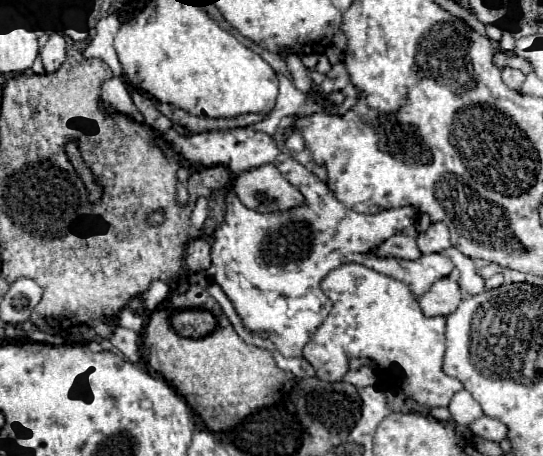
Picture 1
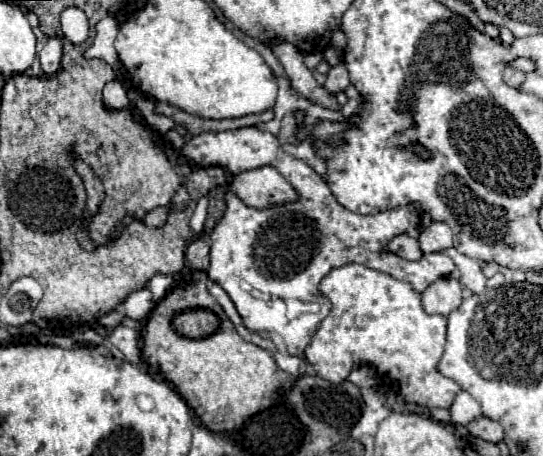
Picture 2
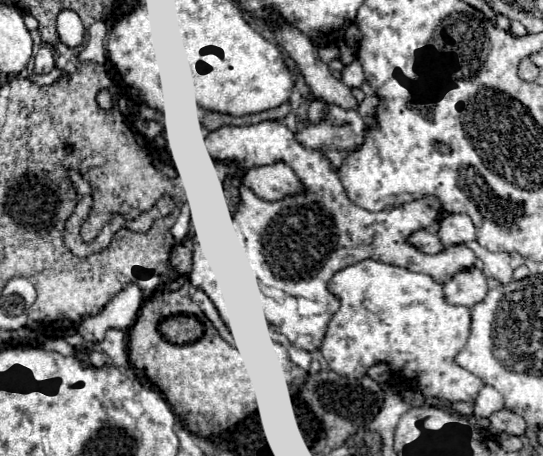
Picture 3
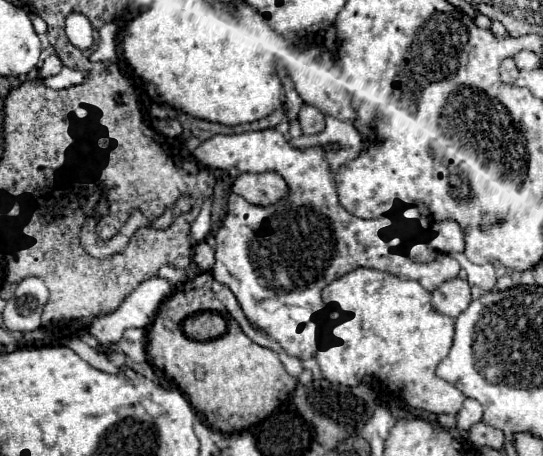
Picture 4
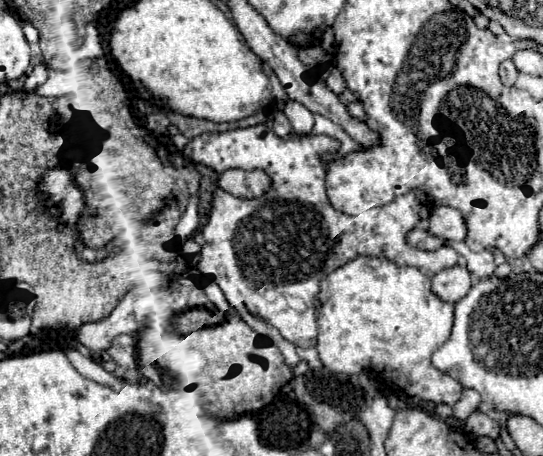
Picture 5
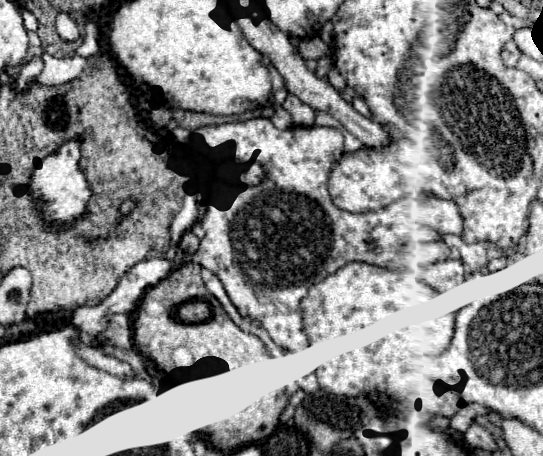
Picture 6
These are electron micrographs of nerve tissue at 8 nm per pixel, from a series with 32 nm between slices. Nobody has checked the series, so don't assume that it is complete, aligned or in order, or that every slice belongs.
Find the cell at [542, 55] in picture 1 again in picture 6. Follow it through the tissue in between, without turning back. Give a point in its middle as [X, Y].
[471, 130]

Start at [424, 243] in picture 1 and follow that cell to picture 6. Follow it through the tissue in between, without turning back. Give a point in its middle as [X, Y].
[442, 215]

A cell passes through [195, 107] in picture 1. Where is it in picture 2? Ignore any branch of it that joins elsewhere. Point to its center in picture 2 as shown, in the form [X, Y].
[176, 50]

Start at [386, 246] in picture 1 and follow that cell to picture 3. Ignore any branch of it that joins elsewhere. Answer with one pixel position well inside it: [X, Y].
[425, 242]

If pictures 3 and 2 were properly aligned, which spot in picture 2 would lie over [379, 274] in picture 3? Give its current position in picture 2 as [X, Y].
[366, 279]

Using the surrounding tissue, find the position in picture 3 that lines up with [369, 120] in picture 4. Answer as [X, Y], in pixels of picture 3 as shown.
[377, 113]

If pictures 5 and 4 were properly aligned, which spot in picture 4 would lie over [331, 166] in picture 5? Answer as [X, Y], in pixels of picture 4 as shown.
[344, 170]

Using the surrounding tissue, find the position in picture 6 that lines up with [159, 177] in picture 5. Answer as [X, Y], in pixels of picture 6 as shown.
[159, 170]

